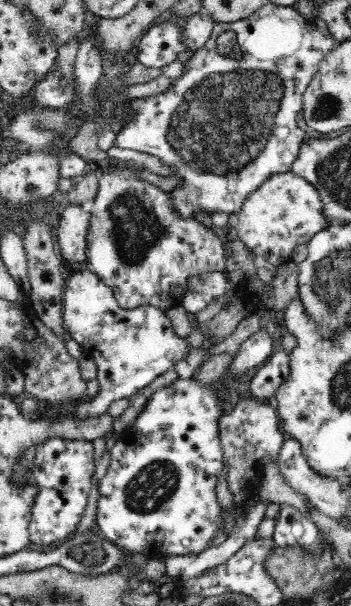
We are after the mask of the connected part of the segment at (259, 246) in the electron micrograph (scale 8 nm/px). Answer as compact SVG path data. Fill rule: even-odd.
M290 170L272 175L259 189L245 198L234 236L242 239L256 256L263 255L278 270L292 260L296 246L309 241L312 235L325 228L322 205L316 190Z

